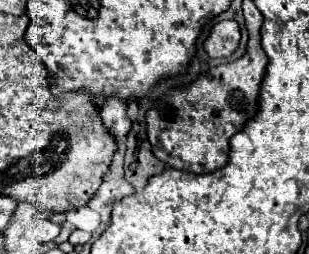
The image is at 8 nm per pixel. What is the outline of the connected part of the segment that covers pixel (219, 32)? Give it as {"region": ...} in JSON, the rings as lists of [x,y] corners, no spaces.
{"region":[[[222,20],[214,24],[204,48],[210,58],[228,58],[240,44],[240,28],[234,20]]]}

